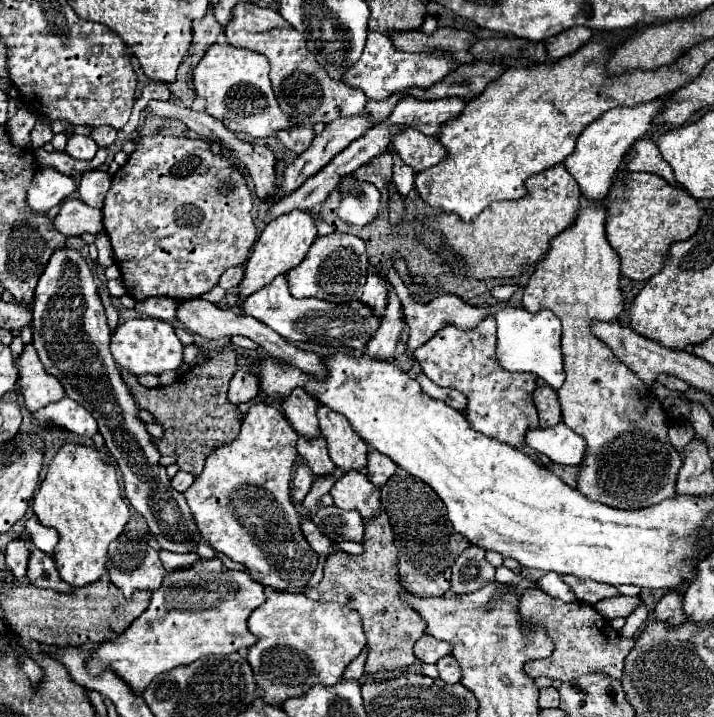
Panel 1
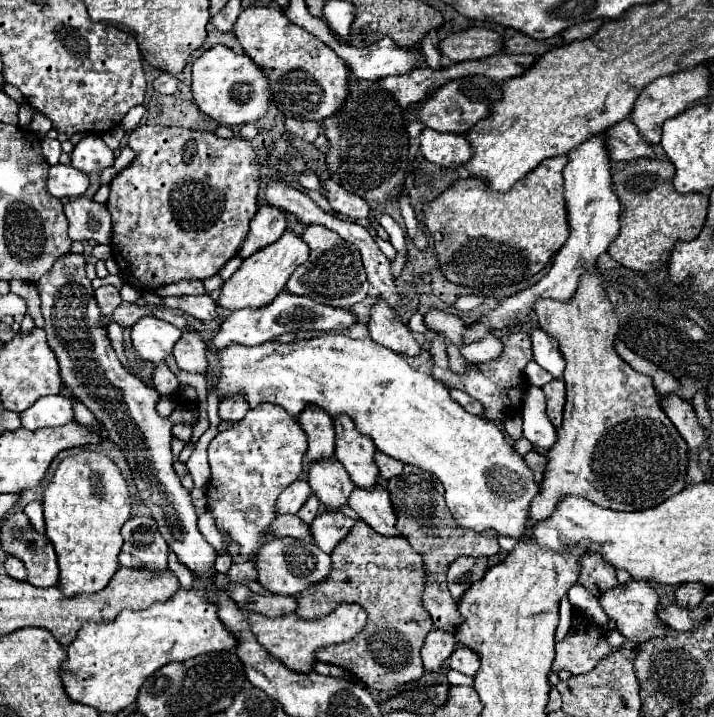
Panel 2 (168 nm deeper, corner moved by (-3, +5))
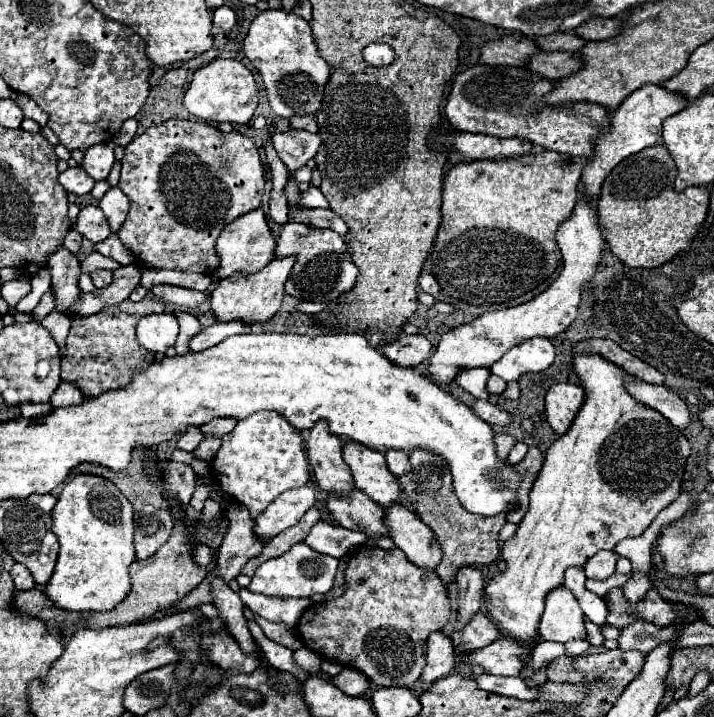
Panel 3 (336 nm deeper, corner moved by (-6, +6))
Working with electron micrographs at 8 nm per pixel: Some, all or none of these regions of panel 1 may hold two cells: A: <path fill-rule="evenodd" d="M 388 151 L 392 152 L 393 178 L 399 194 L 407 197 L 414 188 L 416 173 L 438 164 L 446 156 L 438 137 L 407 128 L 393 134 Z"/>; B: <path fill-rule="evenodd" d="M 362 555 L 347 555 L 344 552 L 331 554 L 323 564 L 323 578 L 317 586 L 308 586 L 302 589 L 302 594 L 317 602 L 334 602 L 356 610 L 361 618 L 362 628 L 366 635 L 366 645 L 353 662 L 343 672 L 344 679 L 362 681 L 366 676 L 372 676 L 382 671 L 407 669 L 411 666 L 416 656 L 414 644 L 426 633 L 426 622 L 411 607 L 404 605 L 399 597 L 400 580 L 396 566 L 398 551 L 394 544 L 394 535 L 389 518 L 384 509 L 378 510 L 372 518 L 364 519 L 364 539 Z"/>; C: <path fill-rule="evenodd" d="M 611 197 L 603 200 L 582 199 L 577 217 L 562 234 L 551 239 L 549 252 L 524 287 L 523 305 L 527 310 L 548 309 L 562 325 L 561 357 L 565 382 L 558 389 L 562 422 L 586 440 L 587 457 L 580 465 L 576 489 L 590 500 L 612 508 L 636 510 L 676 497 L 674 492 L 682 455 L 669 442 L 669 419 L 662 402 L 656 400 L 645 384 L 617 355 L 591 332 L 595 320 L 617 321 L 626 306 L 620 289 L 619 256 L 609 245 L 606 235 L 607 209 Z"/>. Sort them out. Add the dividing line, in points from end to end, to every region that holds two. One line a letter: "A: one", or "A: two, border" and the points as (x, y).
A: two, border (392, 153), (394, 152), (415, 173)
B: two, border (366, 645), (368, 653), (363, 664), (363, 671), (366, 675)
C: one

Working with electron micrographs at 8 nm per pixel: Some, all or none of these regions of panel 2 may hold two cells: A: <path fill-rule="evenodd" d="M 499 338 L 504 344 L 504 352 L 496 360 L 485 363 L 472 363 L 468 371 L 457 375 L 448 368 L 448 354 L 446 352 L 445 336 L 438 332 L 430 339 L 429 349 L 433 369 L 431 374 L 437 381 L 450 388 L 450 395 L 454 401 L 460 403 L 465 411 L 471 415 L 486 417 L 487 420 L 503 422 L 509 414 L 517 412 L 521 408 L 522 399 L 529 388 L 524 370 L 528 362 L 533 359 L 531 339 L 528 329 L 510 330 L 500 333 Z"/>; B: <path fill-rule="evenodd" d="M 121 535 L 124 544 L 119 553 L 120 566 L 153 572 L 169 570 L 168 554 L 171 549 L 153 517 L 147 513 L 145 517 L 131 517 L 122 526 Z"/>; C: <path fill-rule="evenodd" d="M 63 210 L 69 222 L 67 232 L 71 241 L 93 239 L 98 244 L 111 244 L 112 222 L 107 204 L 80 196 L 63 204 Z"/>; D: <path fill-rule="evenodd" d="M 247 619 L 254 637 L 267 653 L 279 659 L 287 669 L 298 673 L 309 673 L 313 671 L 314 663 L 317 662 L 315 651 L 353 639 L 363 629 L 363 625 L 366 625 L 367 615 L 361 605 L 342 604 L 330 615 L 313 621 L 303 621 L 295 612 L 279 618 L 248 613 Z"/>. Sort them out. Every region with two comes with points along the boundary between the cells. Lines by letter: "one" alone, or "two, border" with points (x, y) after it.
A: two, border (450, 388), (458, 388), (475, 398), (483, 407), (483, 415)
B: one
C: one
D: one

